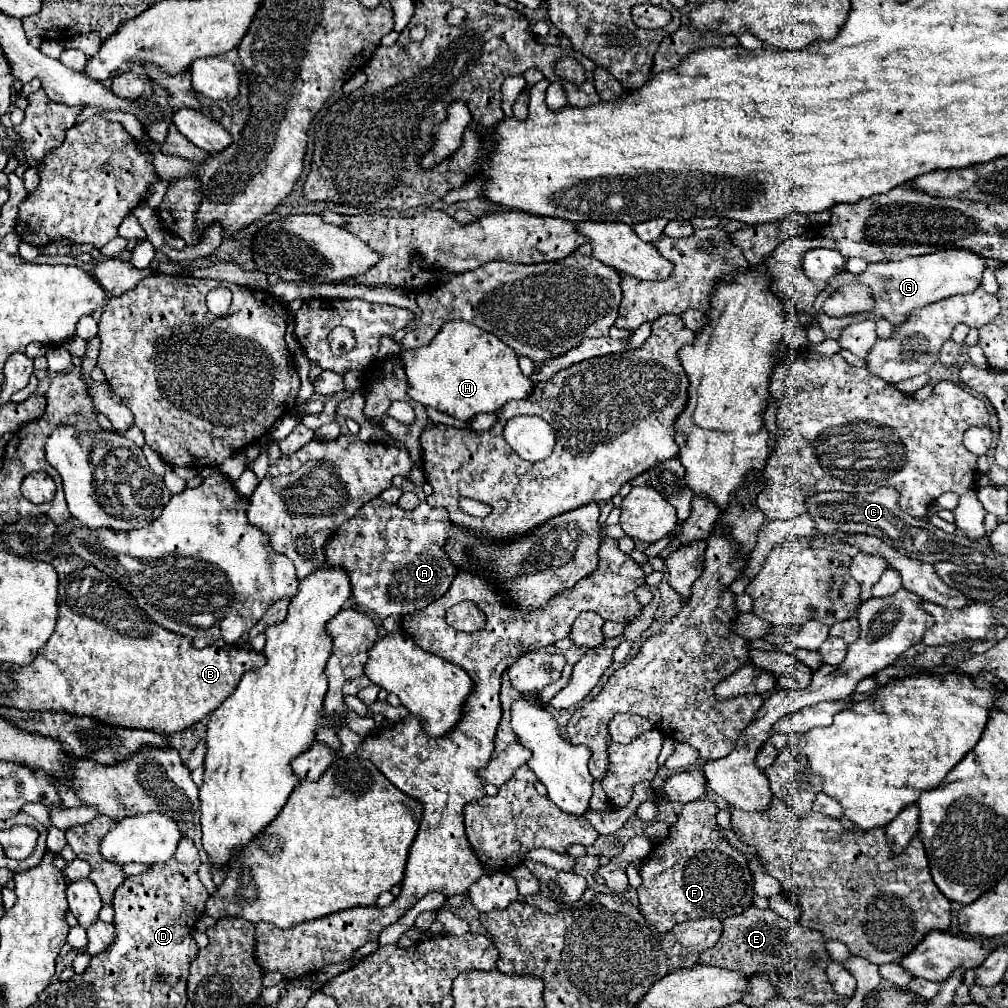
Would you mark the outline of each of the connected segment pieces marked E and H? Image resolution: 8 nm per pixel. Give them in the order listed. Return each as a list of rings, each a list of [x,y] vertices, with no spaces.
[[[756,906],[748,908],[748,912],[740,916],[726,918],[722,922],[722,934],[718,942],[700,954],[702,964],[714,964],[722,966],[726,970],[740,970],[746,976],[760,976],[770,980],[778,990],[780,996],[794,996],[804,998],[810,1004],[824,1004],[824,1002],[842,1002],[848,1004],[848,1000],[836,1000],[836,992],[832,992],[824,968],[808,968],[808,964],[798,962],[794,966],[790,962],[790,954],[806,956],[814,954],[814,940],[822,940],[818,932],[812,932],[810,928],[804,928],[802,924],[792,924],[784,916],[774,914],[768,910],[758,910]]]
[[[460,320],[448,322],[432,344],[420,350],[400,350],[400,360],[408,376],[408,396],[462,422],[470,422],[480,412],[496,412],[510,400],[528,398],[534,390],[534,382],[520,372],[518,358],[508,344]]]

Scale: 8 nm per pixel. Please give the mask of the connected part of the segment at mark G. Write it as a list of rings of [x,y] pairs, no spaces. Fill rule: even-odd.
[[[938,250],[932,254],[924,256],[914,256],[914,258],[904,258],[898,262],[884,262],[884,264],[868,264],[866,272],[852,276],[850,272],[840,272],[836,278],[832,278],[826,288],[816,296],[814,300],[814,310],[816,310],[816,322],[820,322],[820,306],[824,304],[826,296],[832,294],[832,290],[840,288],[842,284],[850,280],[860,280],[868,284],[876,296],[876,310],[868,316],[872,320],[884,318],[890,324],[898,326],[904,324],[910,318],[910,312],[922,306],[928,306],[932,302],[944,300],[948,296],[956,294],[966,294],[974,292],[980,286],[980,278],[984,272],[984,258],[968,252],[968,250]],[[824,294],[824,296],[822,296]]]

